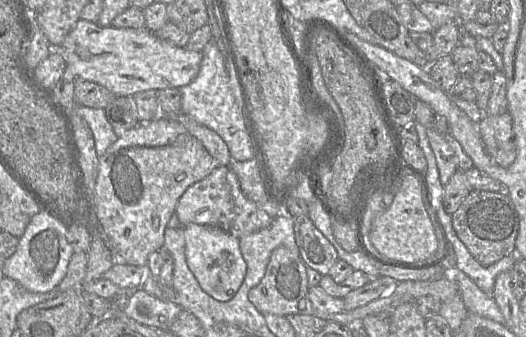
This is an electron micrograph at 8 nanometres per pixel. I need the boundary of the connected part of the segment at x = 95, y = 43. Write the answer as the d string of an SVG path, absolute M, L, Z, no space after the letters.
M79 19L61 46L54 49L60 51L66 69L70 69L76 79L94 82L123 97L148 90L182 88L197 76L202 61L202 52L170 44L146 28L102 27L84 19Z

